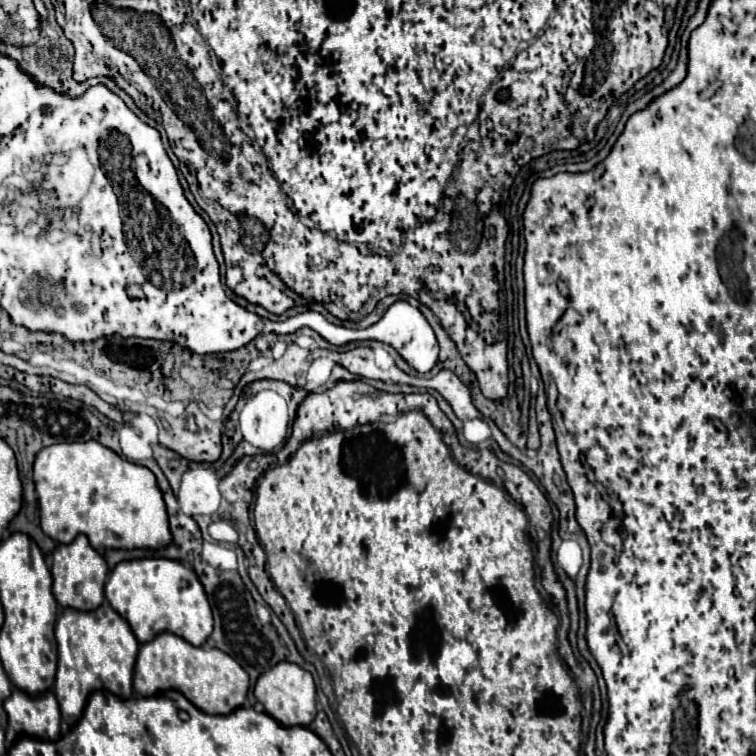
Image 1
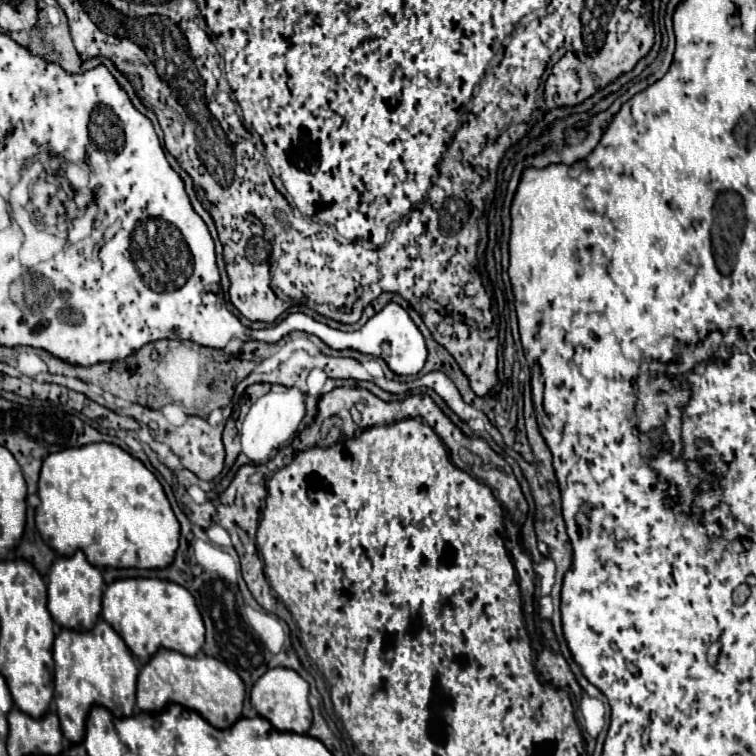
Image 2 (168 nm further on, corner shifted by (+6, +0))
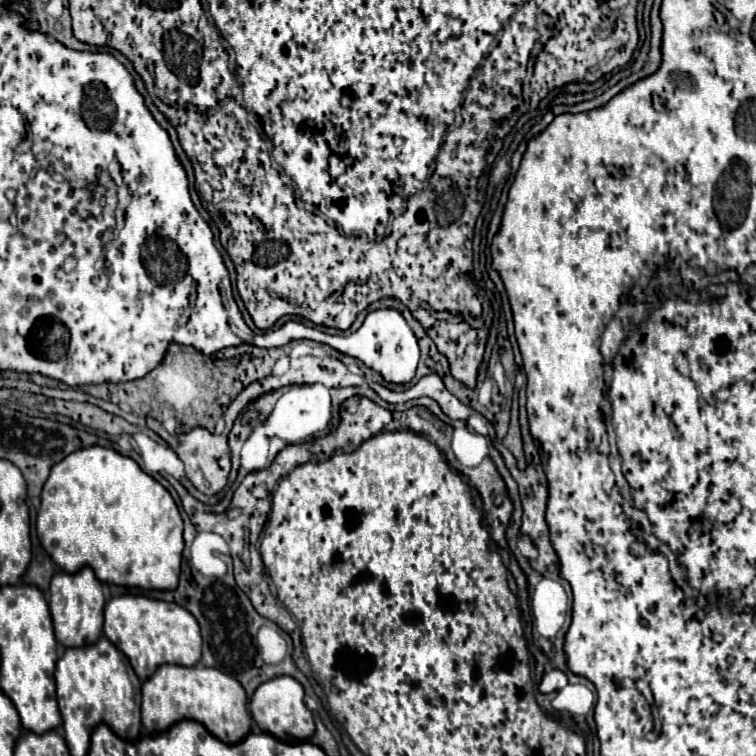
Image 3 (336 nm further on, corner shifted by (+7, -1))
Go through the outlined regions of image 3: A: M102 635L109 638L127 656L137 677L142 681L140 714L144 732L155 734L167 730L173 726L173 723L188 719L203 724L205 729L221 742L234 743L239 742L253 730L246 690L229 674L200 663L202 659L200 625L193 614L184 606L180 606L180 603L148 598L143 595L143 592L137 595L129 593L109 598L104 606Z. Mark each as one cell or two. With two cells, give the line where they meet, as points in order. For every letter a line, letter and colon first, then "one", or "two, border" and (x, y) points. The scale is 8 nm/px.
A: two, border (199, 663), (181, 665), (164, 662), (142, 681)

